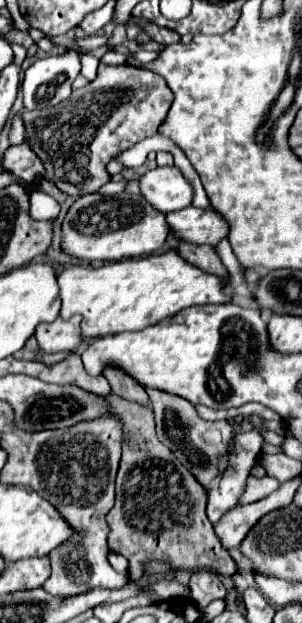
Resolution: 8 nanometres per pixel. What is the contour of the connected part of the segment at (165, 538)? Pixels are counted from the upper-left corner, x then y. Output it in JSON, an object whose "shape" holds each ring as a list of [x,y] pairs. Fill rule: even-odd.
{"shape":[[[114,393],[108,403],[112,405],[110,413],[120,415],[124,421],[122,471],[118,471],[116,477],[116,503],[108,513],[108,549],[130,561],[132,579],[144,577],[142,563],[150,559],[164,559],[178,571],[210,567],[220,577],[234,575],[238,565],[222,547],[206,517],[206,489],[198,485],[194,475],[158,441],[152,409]]]}

